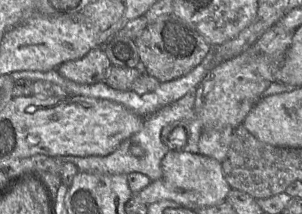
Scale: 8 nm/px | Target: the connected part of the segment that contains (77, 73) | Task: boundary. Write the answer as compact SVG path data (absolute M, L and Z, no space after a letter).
M95 48L84 57L67 61L57 70L61 76L79 84L105 82L111 62L103 48Z

